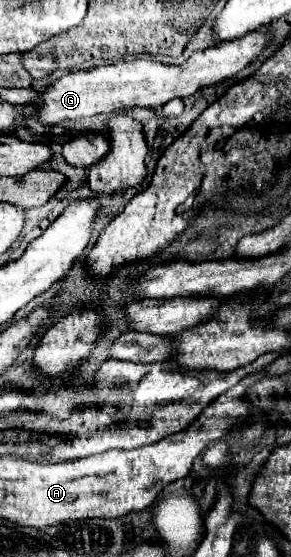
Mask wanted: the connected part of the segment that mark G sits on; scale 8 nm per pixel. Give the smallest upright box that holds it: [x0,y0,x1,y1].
[39,28,269,128]

